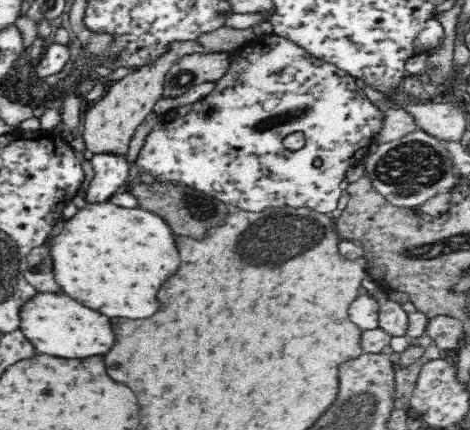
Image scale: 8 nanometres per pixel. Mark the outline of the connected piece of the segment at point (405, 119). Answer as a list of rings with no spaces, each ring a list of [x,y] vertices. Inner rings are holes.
[[[383,99],[380,105],[386,118],[384,119],[384,126],[378,133],[378,143],[399,139],[399,137],[419,129],[415,118],[407,110],[394,109],[393,104],[393,101]]]

